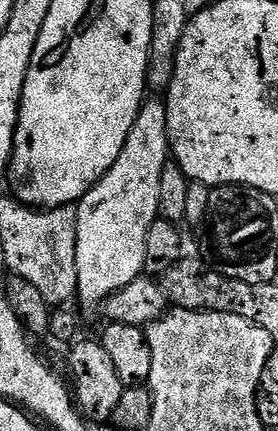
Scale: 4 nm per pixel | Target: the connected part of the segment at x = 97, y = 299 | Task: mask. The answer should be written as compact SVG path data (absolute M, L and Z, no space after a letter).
M158 97L147 98L124 141L124 149L120 149L120 157L76 207L76 299L83 308L105 304L107 297L146 271L144 237L159 218L160 173L167 165L169 151L166 104Z

